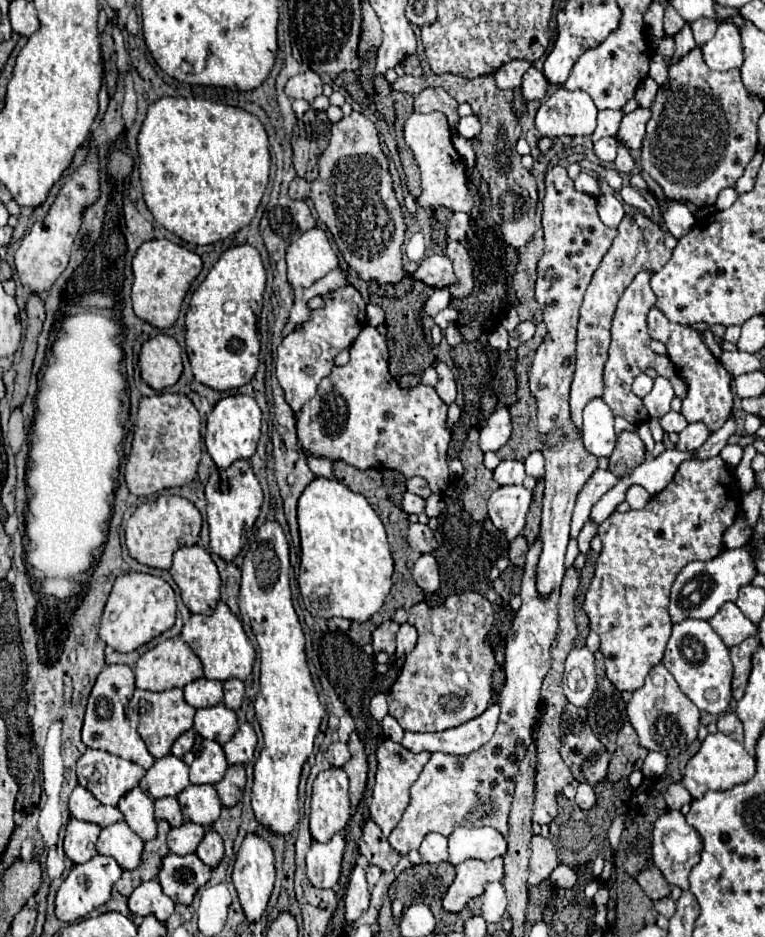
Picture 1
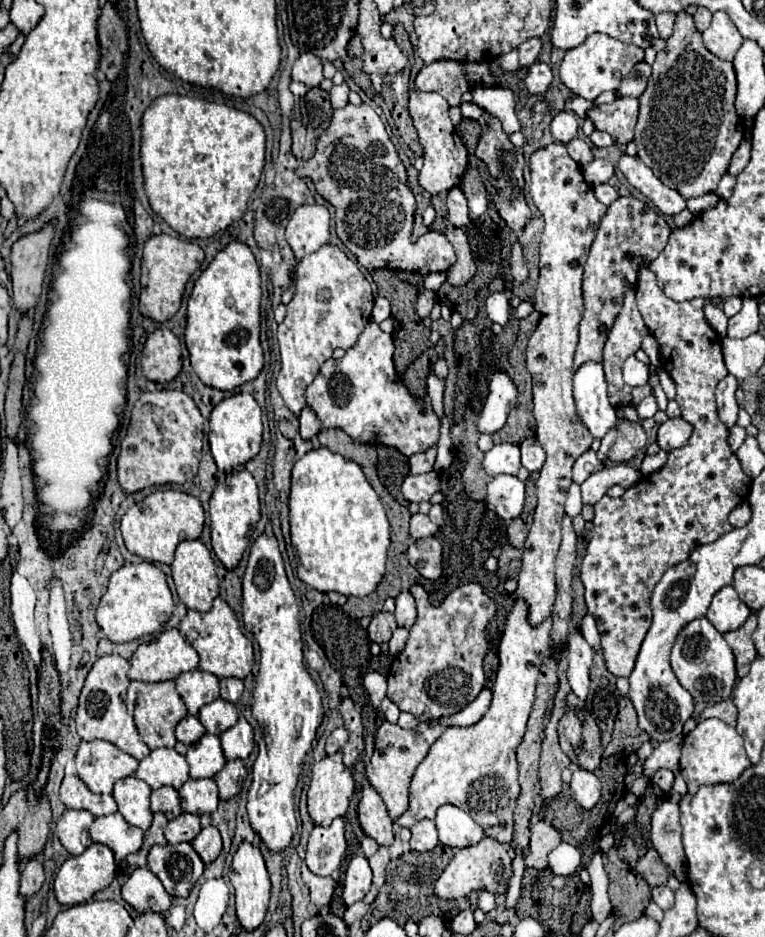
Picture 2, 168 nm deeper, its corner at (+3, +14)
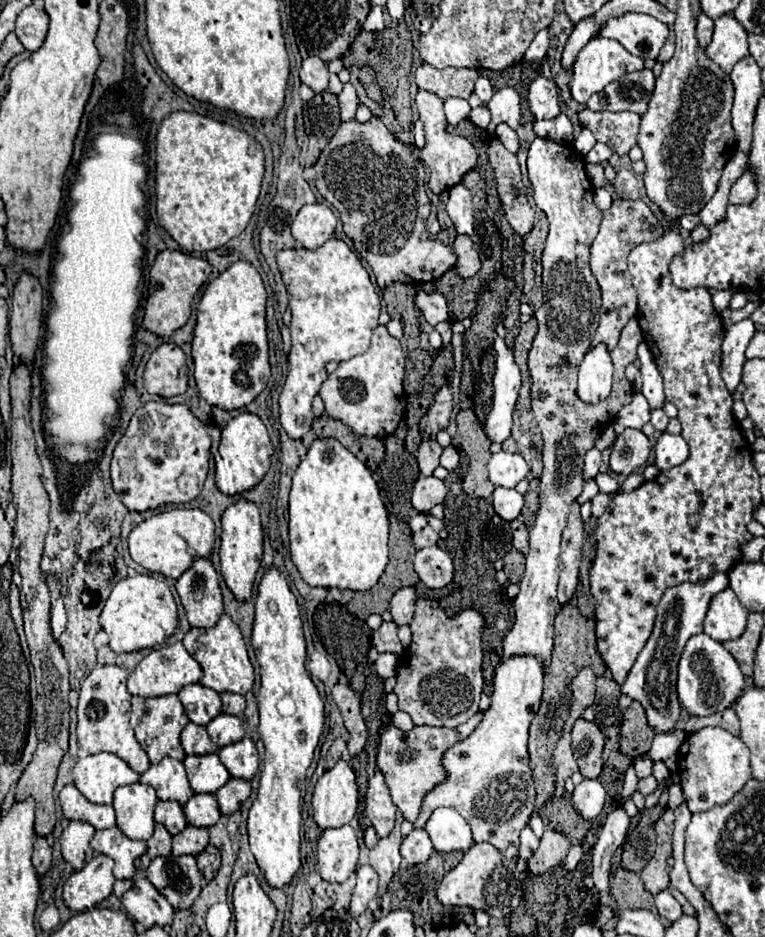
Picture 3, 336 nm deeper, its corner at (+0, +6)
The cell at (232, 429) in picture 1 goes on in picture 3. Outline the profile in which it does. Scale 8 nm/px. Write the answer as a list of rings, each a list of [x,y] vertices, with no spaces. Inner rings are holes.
[[[241,412],[231,418],[221,430],[221,442],[215,456],[215,482],[223,494],[239,494],[261,482],[271,464],[273,446],[269,442],[269,434],[259,416],[251,412]]]

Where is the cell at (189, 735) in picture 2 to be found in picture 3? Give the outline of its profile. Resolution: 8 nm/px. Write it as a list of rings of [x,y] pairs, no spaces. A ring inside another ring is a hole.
[[[189,722],[183,732],[181,732],[181,746],[185,754],[205,754],[205,752],[215,752],[219,750],[217,744],[211,742],[207,730],[199,724]]]

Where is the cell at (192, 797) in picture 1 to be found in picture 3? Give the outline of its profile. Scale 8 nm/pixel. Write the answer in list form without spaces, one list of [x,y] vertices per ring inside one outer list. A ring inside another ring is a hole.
[[[193,794],[189,802],[183,806],[183,812],[191,826],[201,828],[209,828],[221,818],[215,794]]]

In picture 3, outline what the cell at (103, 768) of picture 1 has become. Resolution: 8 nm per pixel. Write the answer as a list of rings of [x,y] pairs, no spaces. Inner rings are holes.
[[[99,752],[79,758],[73,768],[73,780],[79,792],[95,804],[111,804],[115,788],[135,784],[139,774],[111,752]]]

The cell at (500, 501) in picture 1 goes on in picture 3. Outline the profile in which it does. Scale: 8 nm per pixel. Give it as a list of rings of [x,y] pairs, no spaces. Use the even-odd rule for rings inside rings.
[[[497,486],[491,494],[491,502],[494,511],[507,522],[515,520],[521,514],[523,508],[523,496],[517,490],[509,490],[503,486]]]

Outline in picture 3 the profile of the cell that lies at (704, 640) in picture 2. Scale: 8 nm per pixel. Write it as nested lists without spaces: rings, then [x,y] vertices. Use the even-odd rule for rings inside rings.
[[[705,632],[693,636],[687,642],[679,660],[679,680],[677,680],[677,696],[685,710],[689,710],[695,716],[709,716],[713,712],[721,712],[737,700],[743,688],[745,678],[739,670],[739,664],[723,648],[721,642],[713,640]]]

